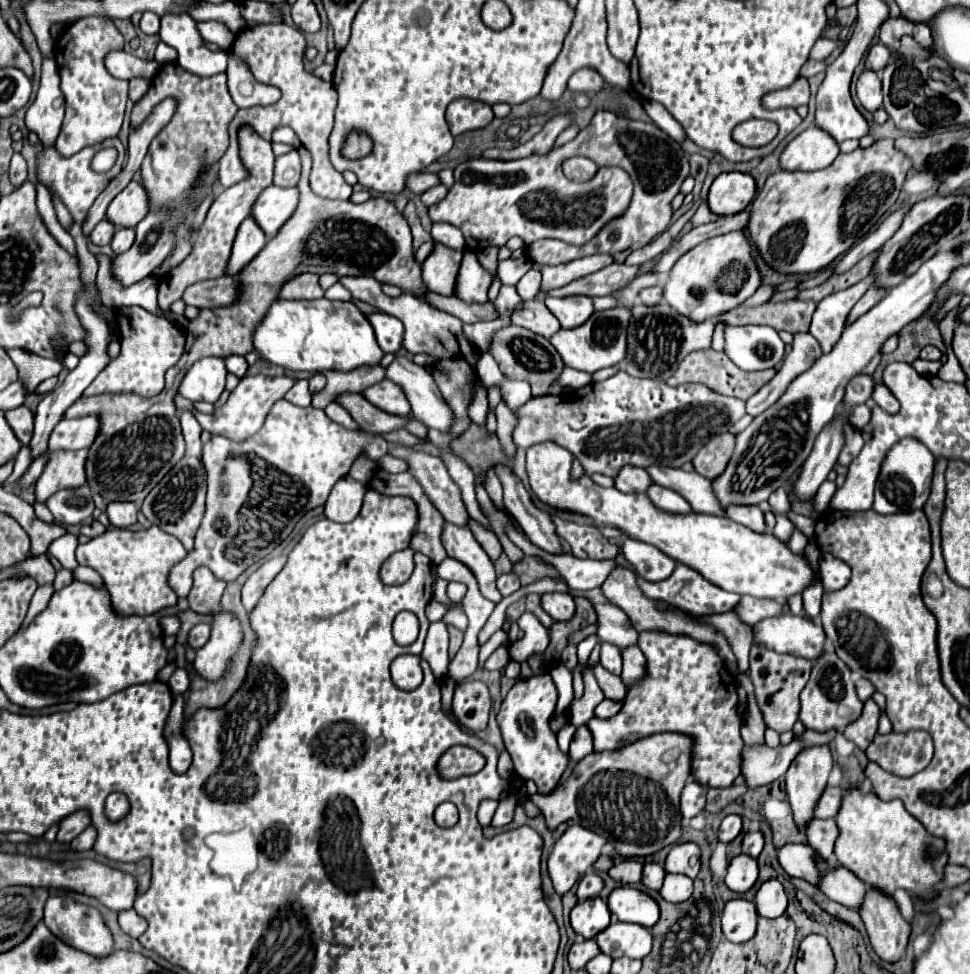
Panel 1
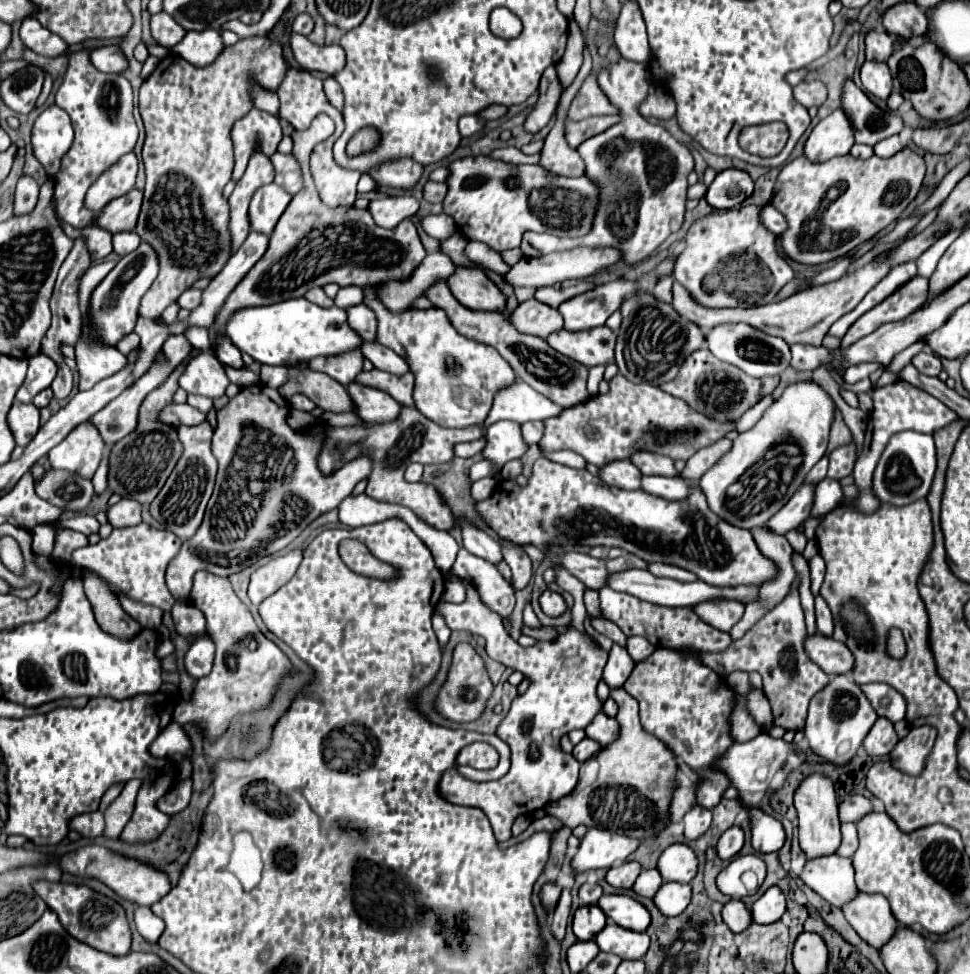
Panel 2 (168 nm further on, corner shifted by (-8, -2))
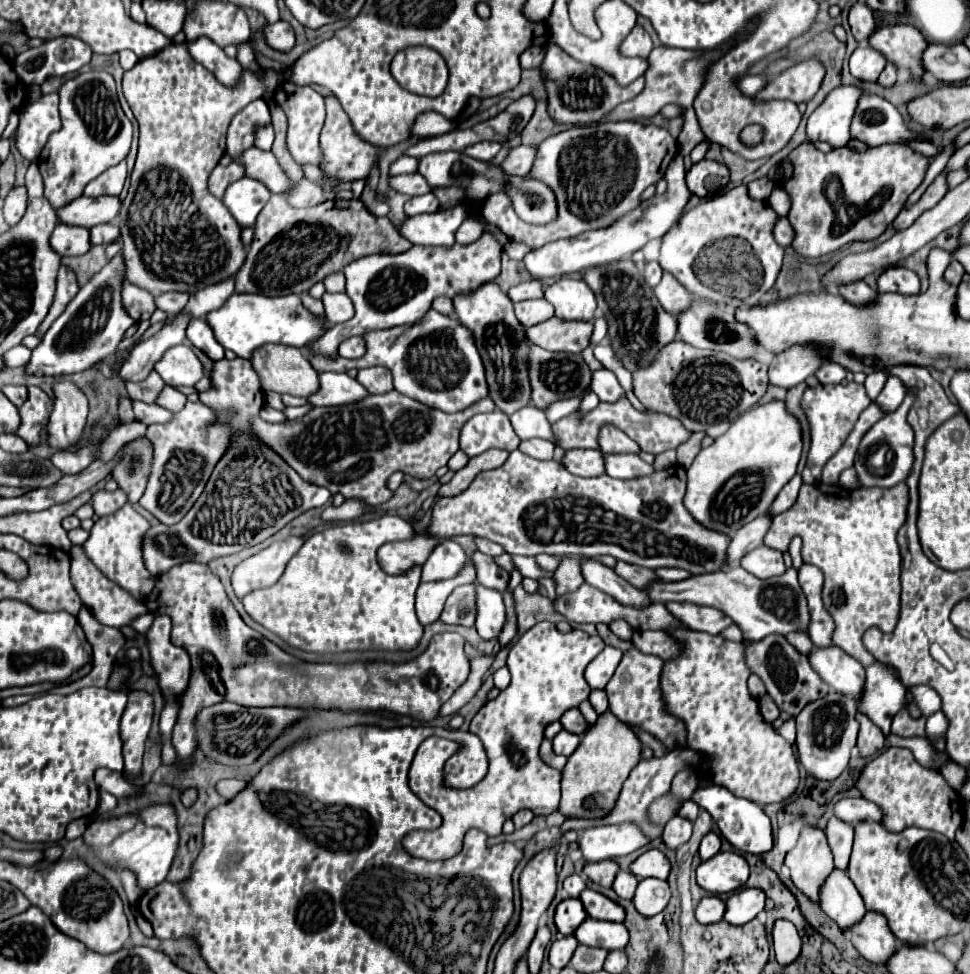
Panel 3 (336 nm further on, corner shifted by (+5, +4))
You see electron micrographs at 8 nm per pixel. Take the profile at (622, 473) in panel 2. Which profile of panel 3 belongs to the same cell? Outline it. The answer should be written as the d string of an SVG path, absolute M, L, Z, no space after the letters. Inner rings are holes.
M567 450L561 464L575 476L601 476L601 474L605 474L603 454L599 450Z

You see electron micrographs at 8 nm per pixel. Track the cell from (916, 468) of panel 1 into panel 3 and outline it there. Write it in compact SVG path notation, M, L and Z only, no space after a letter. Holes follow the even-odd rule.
M905 396L903 404L895 412L885 414L881 420L877 420L873 428L869 428L869 432L861 438L855 456L855 470L859 474L859 482L863 488L869 486L891 488L899 482L905 482L905 476L909 474L909 468L913 464L913 430L909 428L905 416L913 402L915 396Z

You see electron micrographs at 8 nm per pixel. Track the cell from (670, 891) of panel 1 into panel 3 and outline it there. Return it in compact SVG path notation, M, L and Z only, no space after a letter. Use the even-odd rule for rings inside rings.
M645 878L637 886L637 892L633 896L633 906L637 908L639 914L653 916L667 906L669 898L671 898L671 890L665 880Z

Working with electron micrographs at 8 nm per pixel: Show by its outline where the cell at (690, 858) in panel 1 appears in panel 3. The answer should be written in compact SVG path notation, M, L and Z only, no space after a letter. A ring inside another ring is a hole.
M651 848L647 850L645 854L641 854L635 862L631 862L629 870L639 878L659 878L659 880L667 880L669 876L669 870L671 870L671 864L669 860L665 858L663 852Z

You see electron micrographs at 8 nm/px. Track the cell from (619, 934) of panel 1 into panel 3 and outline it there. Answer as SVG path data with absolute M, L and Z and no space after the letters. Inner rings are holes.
M585 918L583 924L573 932L573 936L579 940L579 944L585 946L601 946L605 950L623 950L629 932L619 922L601 922L593 918Z

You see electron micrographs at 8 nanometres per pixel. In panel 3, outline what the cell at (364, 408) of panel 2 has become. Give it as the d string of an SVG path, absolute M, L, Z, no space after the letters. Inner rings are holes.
M325 372L319 376L319 390L307 400L313 406L341 406L365 396L369 396L369 392L365 392L365 388L355 378L339 372Z

